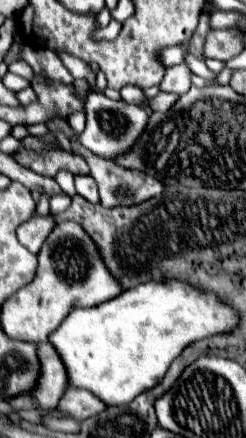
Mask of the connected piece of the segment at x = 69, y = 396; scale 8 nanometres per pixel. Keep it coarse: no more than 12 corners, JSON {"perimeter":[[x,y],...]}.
{"perimeter":[[69,388],[59,410],[79,422],[103,412],[93,392]]}

